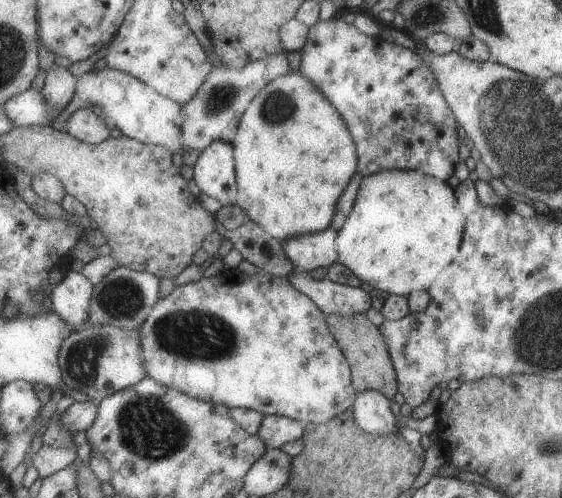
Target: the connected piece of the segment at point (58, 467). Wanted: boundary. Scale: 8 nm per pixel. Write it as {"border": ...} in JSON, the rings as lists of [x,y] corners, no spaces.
{"border":[[[43,444],[32,457],[31,463],[36,468],[39,476],[44,480],[46,477],[65,469],[65,467],[78,463],[77,457],[79,455],[77,455],[76,447],[63,449]]]}

